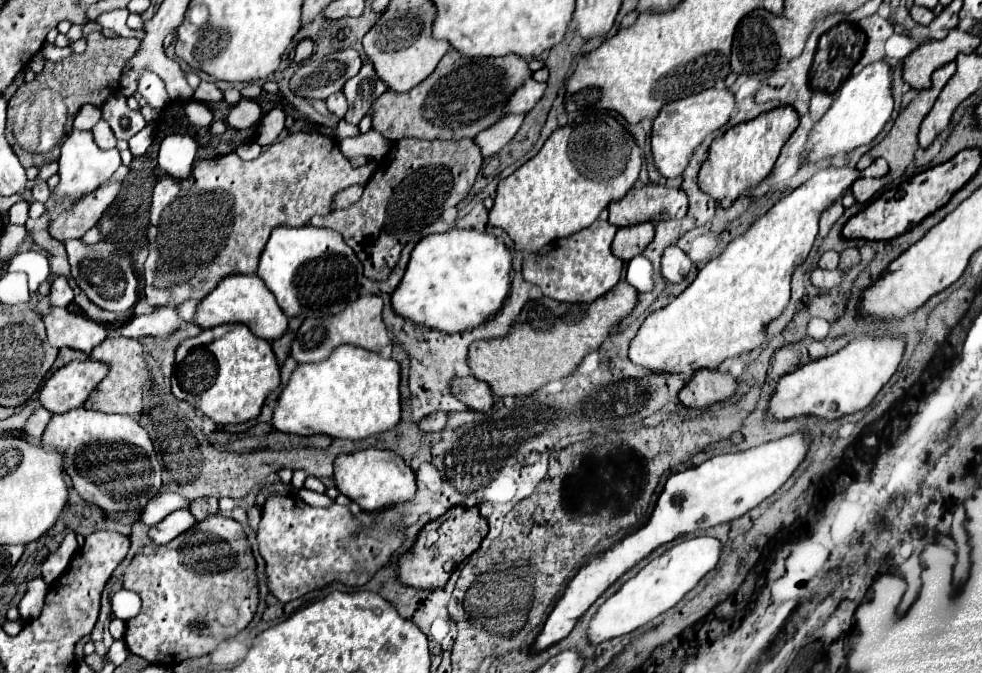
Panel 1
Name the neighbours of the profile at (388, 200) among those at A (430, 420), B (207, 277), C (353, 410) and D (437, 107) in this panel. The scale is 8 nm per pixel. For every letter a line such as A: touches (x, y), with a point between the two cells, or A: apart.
A: apart
B: touches (319, 215)
C: apart
D: touches (432, 139)

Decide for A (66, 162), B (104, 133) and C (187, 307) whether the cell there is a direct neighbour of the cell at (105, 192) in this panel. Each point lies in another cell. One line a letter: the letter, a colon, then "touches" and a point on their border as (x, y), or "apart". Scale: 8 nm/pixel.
A: touches (73, 204)
B: apart
C: apart

